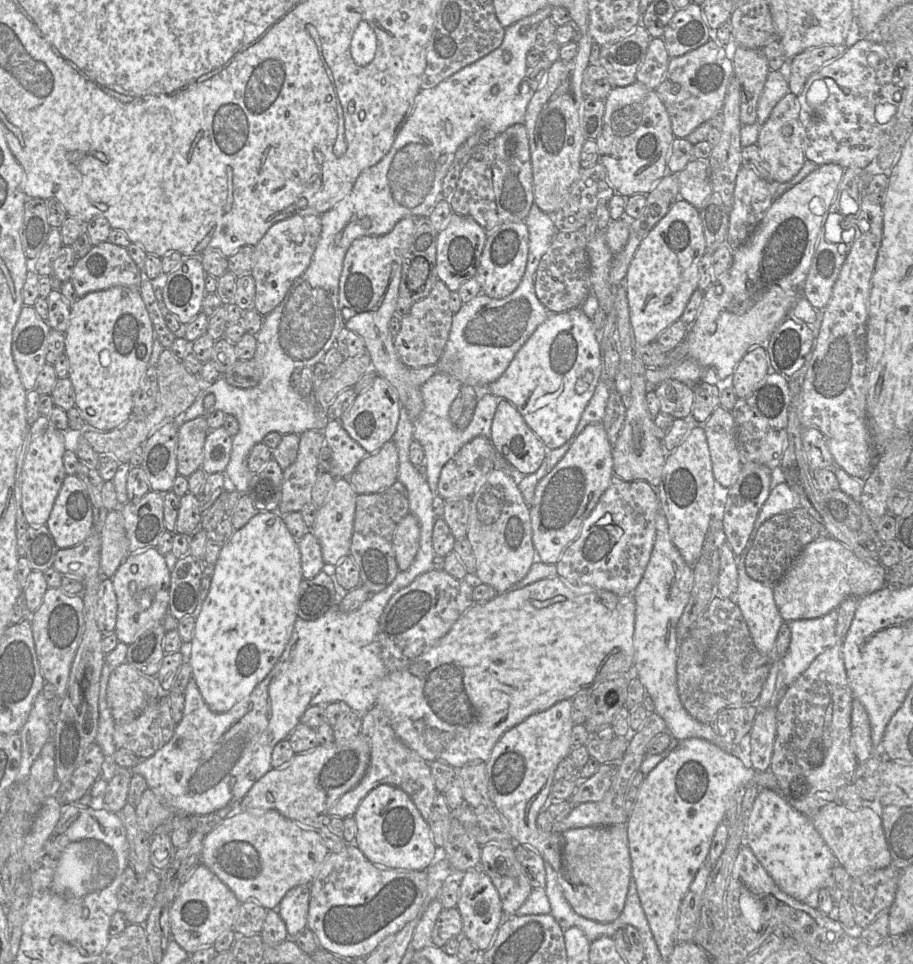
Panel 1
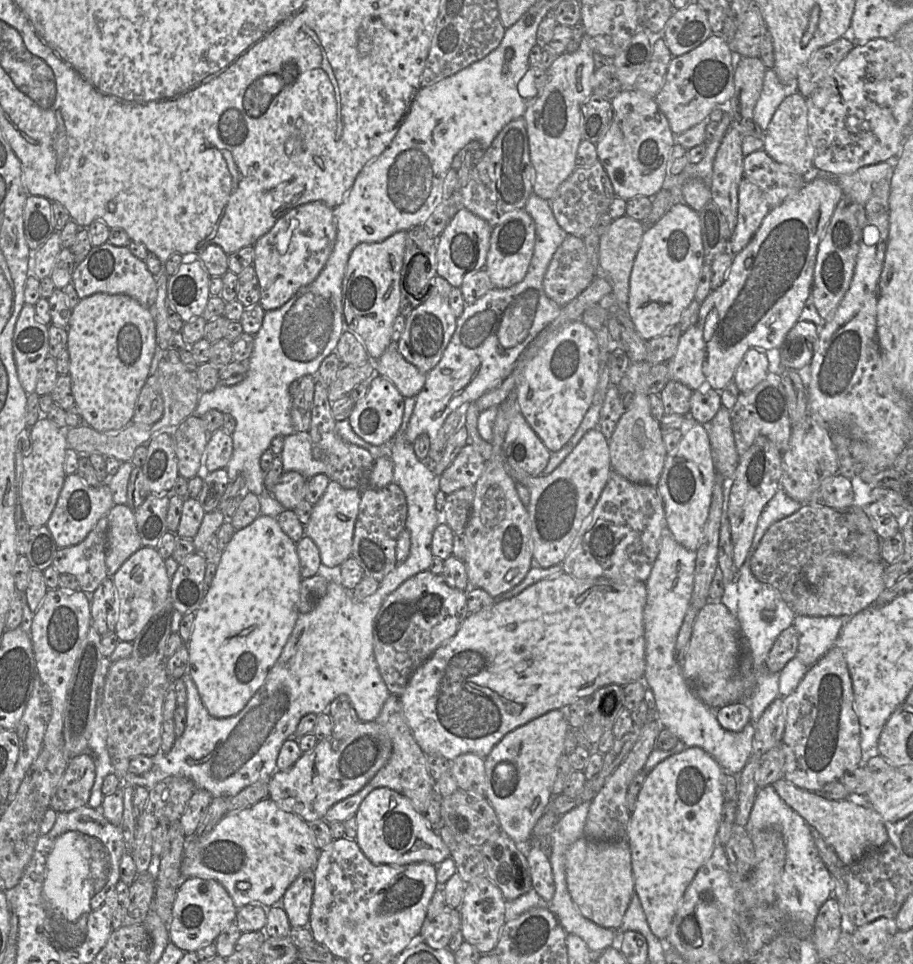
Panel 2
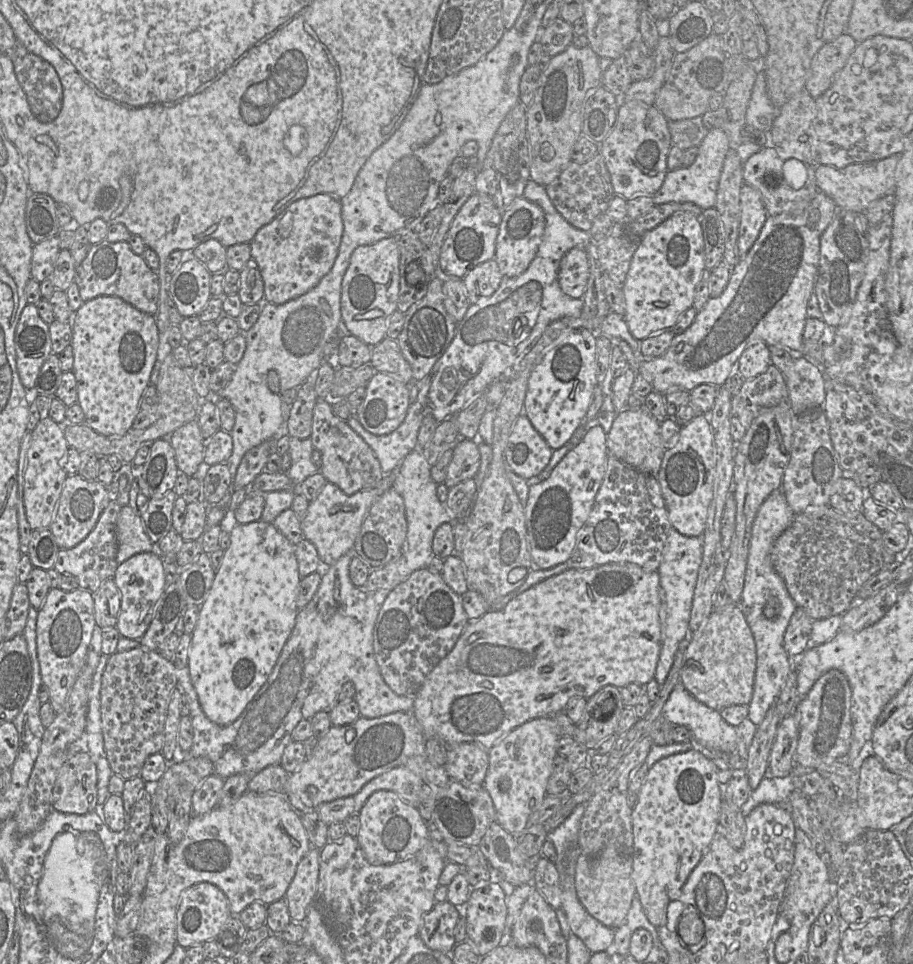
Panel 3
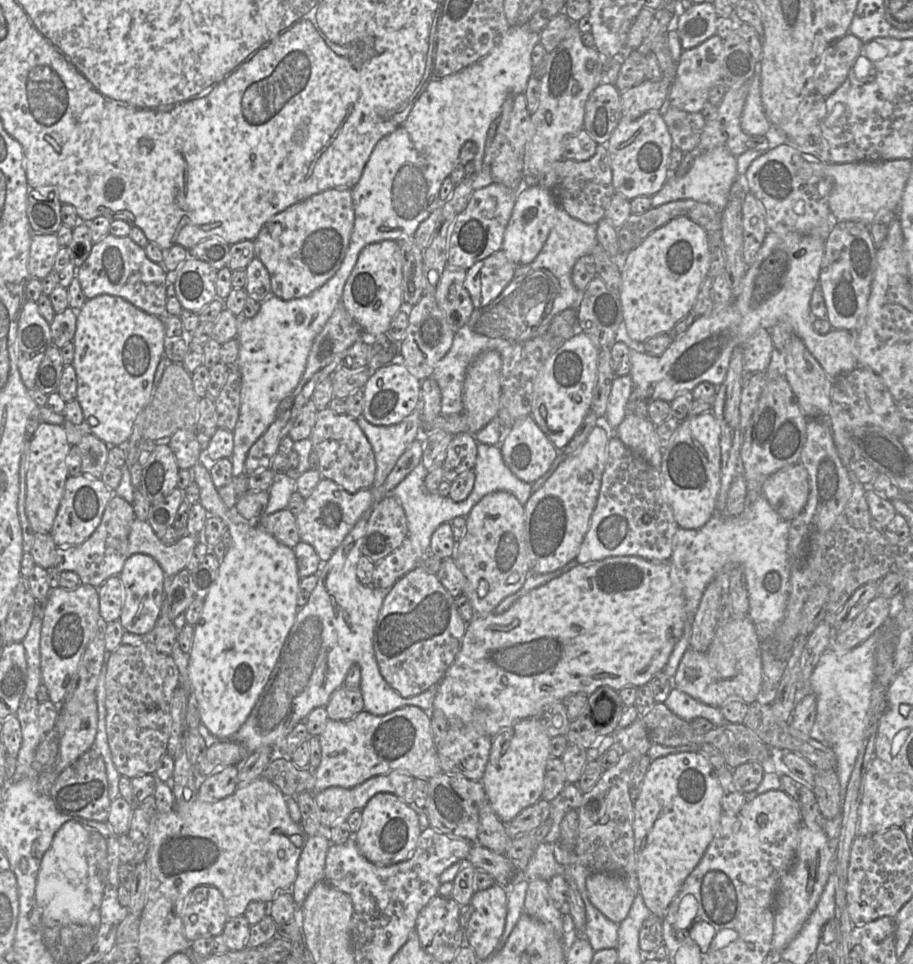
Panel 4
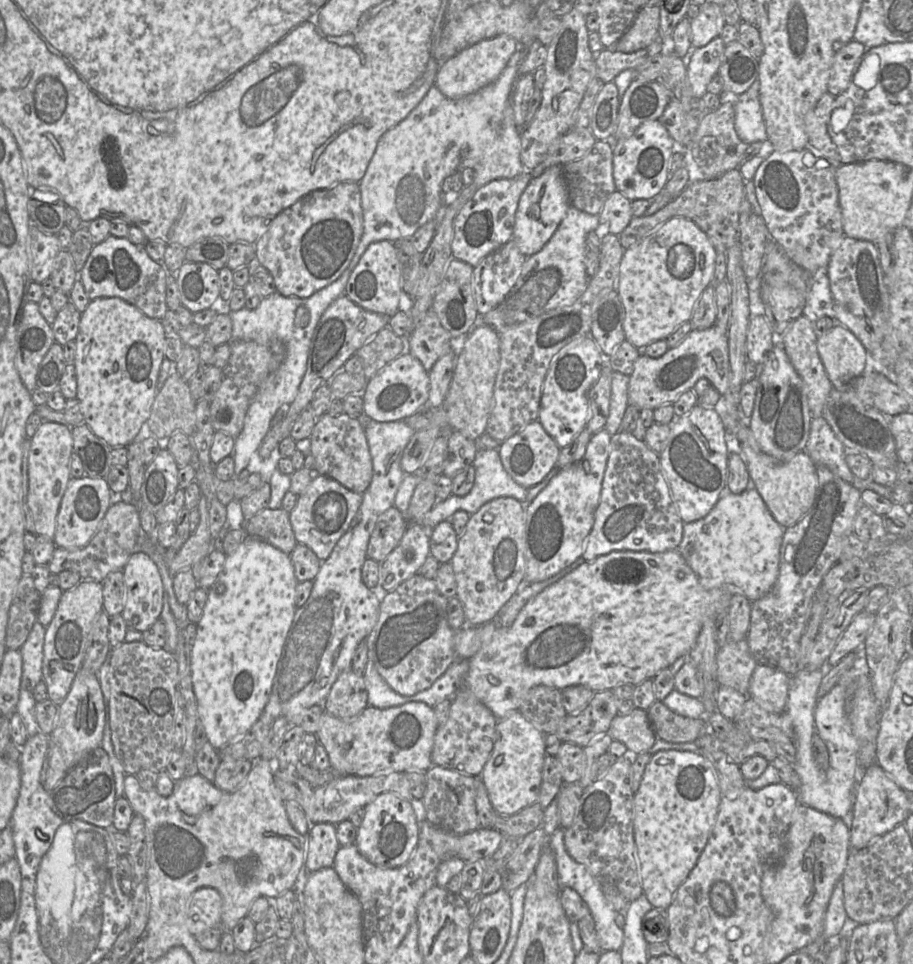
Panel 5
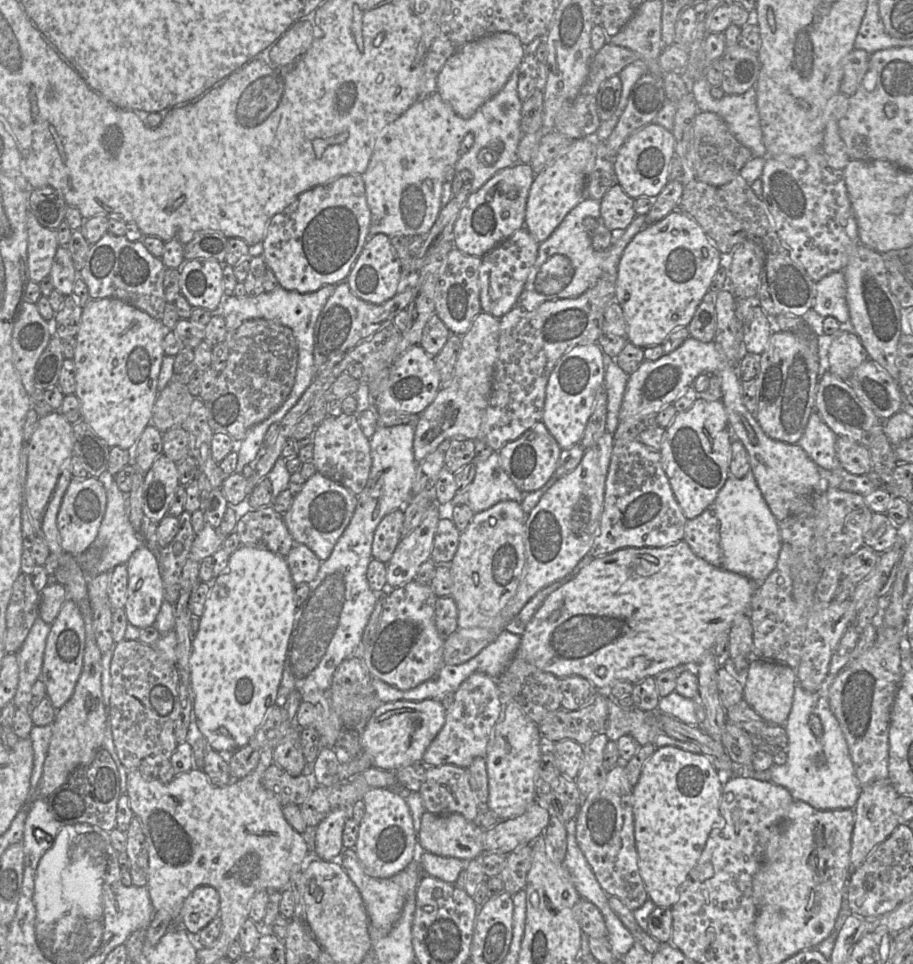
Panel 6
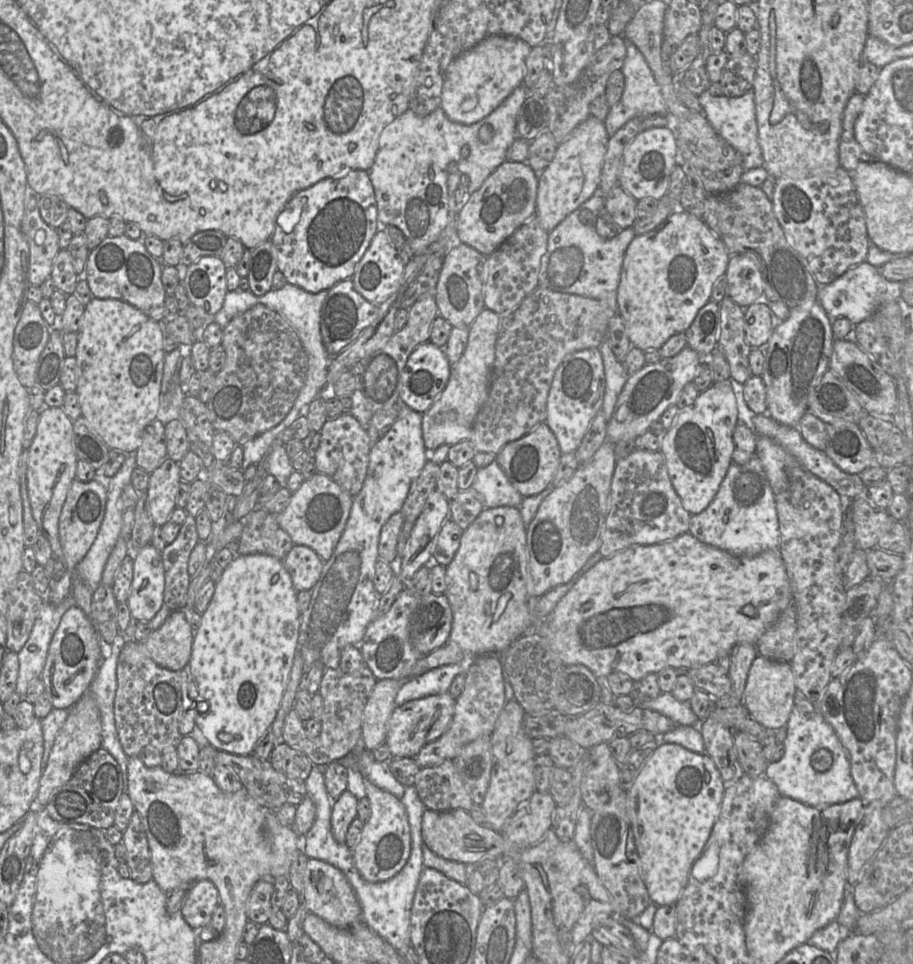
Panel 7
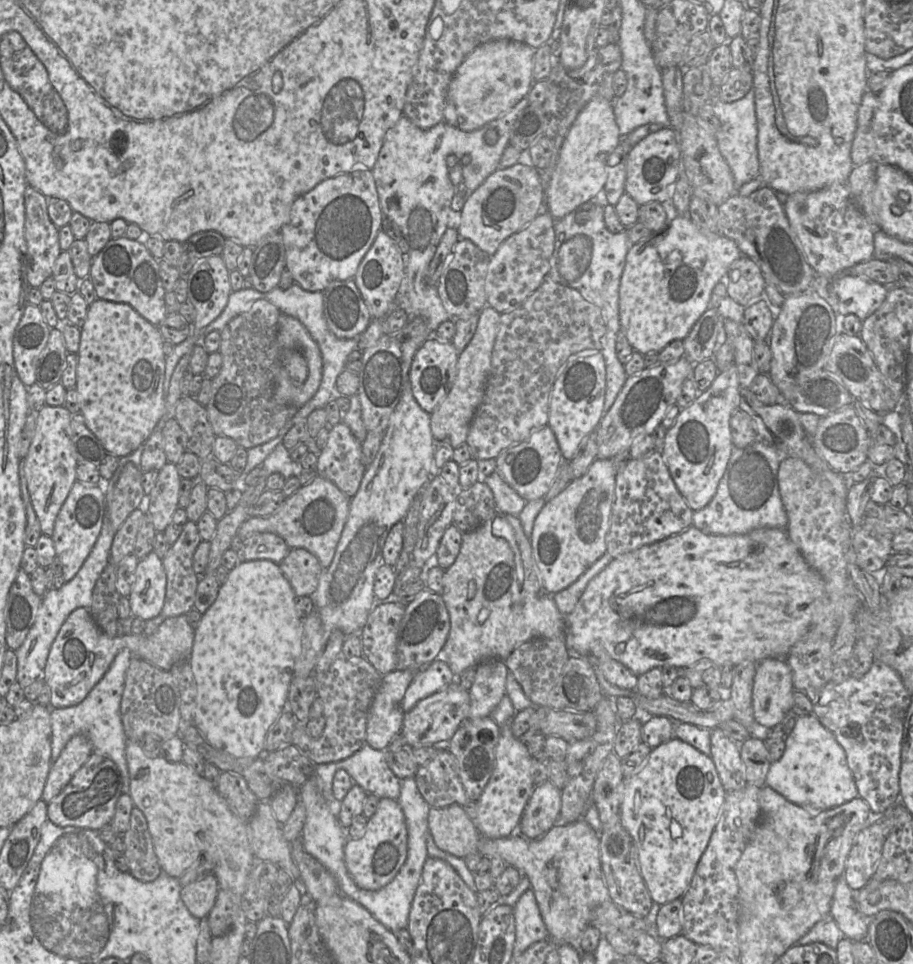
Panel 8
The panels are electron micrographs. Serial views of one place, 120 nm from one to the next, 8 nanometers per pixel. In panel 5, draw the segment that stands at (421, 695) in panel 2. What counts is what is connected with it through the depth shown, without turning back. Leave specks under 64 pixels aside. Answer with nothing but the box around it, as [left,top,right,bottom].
[463,549,731,720]

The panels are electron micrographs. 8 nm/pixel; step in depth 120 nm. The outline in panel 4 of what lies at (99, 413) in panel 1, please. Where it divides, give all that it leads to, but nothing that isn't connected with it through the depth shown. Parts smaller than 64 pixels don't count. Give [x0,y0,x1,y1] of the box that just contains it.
[72,294,165,447]

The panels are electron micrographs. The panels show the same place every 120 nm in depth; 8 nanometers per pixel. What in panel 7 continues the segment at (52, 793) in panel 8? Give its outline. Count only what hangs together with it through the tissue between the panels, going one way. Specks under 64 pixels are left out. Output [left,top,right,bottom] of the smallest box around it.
[36,693,102,806]

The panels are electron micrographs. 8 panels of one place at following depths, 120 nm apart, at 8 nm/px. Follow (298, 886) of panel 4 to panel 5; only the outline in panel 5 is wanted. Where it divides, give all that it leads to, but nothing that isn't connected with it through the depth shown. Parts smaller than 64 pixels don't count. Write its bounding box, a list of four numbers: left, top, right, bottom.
[305,823,340,873]

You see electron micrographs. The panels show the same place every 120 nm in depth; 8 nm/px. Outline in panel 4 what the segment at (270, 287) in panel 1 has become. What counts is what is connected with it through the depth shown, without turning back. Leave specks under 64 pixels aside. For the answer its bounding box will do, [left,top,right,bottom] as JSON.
[253,189,355,300]

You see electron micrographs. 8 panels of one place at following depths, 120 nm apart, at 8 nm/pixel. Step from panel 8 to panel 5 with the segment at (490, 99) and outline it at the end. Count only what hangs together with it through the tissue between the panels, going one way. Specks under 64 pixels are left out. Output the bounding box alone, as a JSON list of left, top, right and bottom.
[434,35,517,99]

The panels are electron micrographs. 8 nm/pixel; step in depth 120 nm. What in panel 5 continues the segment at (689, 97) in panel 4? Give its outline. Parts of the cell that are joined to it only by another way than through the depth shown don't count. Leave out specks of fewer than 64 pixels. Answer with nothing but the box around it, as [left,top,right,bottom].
[687,37,725,100]

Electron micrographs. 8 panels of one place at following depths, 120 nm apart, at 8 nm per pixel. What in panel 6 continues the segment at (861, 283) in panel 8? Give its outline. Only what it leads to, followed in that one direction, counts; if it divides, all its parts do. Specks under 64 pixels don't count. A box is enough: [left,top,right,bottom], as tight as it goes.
[812,272,850,323]

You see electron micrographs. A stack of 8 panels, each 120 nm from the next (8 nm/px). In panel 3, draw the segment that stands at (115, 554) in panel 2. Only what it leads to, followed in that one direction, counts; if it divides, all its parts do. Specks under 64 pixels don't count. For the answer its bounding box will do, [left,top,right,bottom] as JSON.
[117,505,174,564]

